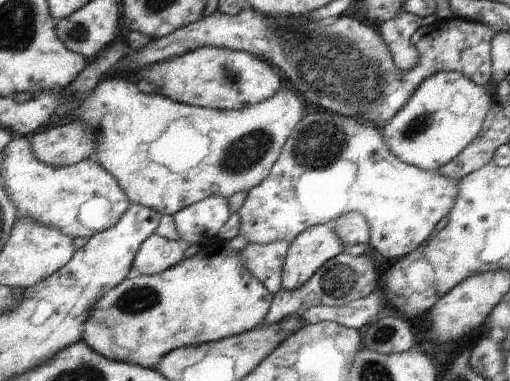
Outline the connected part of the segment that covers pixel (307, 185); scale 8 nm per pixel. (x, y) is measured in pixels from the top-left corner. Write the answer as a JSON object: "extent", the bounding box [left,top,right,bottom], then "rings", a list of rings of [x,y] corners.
{"extent":[239,111,459,260],"rings":[[[325,111],[322,113],[305,114],[305,117],[299,121],[295,129],[291,132],[289,139],[283,145],[283,149],[279,154],[279,159],[271,167],[269,177],[265,177],[257,187],[253,187],[251,191],[247,192],[247,197],[239,209],[239,235],[243,235],[250,244],[257,245],[269,245],[269,243],[275,243],[275,241],[285,241],[285,243],[291,243],[295,237],[301,235],[304,231],[307,231],[310,227],[317,227],[317,225],[329,225],[339,217],[342,217],[346,213],[360,213],[369,224],[370,229],[370,241],[371,244],[379,253],[387,257],[389,260],[398,260],[409,255],[412,251],[417,250],[420,244],[432,235],[435,231],[437,223],[447,217],[453,205],[455,205],[455,199],[459,195],[459,179],[447,179],[443,177],[439,171],[423,171],[418,167],[409,165],[400,159],[397,159],[385,145],[381,129],[376,125],[371,125],[367,121],[361,121],[355,119],[355,117],[341,117],[336,113]]]}

